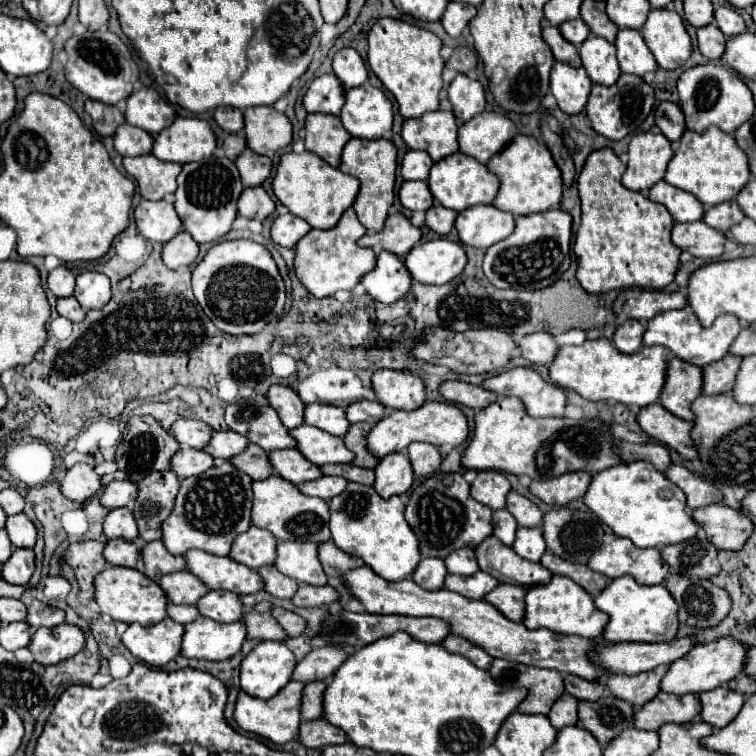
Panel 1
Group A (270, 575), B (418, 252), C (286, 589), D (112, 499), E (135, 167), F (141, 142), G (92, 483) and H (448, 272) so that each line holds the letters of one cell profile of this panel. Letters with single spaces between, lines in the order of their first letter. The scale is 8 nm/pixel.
A C
B H
D
E
F
G

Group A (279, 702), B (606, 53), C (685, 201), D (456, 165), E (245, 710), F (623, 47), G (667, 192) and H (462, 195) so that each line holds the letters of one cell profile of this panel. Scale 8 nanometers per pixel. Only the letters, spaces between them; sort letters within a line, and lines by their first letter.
A E
B
C G
D H
F

